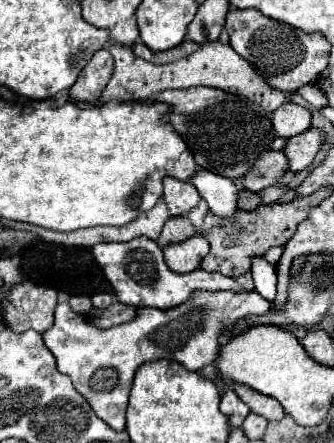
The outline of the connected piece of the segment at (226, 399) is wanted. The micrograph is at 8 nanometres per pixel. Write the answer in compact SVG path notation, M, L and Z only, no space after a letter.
M227 389L227 391L223 393L219 409L221 409L221 413L227 417L227 421L229 421L231 427L239 427L239 425L245 421L245 417L249 415L249 407L235 395L233 389Z

